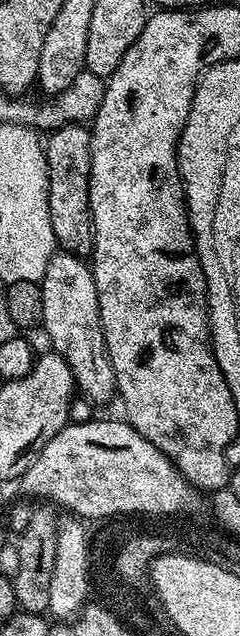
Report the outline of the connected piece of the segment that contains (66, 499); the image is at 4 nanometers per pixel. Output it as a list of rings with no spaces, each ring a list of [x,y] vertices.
[[[93,418],[88,422],[80,422],[79,424],[67,423],[55,434],[52,439],[44,446],[44,450],[40,450],[40,454],[36,454],[36,458],[28,466],[28,470],[24,470],[24,474],[20,477],[20,485],[22,484],[21,495],[26,498],[35,498],[39,496],[39,501],[50,502],[54,499],[55,505],[63,504],[67,513],[73,514],[75,517],[81,518],[83,521],[90,520],[106,520],[109,516],[114,516],[119,512],[122,516],[130,516],[133,512],[147,512],[150,516],[166,516],[173,517],[175,514],[186,514],[188,510],[197,502],[199,493],[192,490],[191,485],[186,483],[186,479],[178,473],[178,468],[173,460],[169,460],[160,450],[156,450],[156,446],[152,446],[152,442],[148,442],[148,438],[144,438],[138,431],[125,419],[119,420],[100,420]]]

